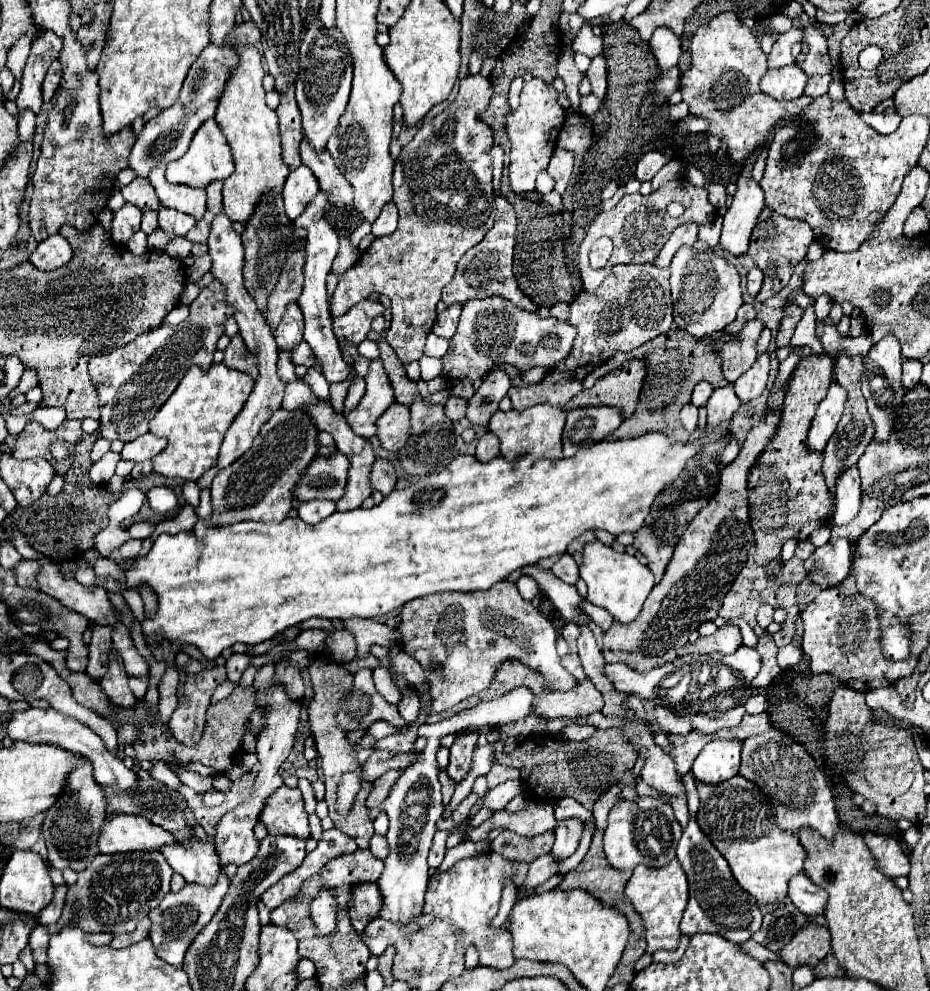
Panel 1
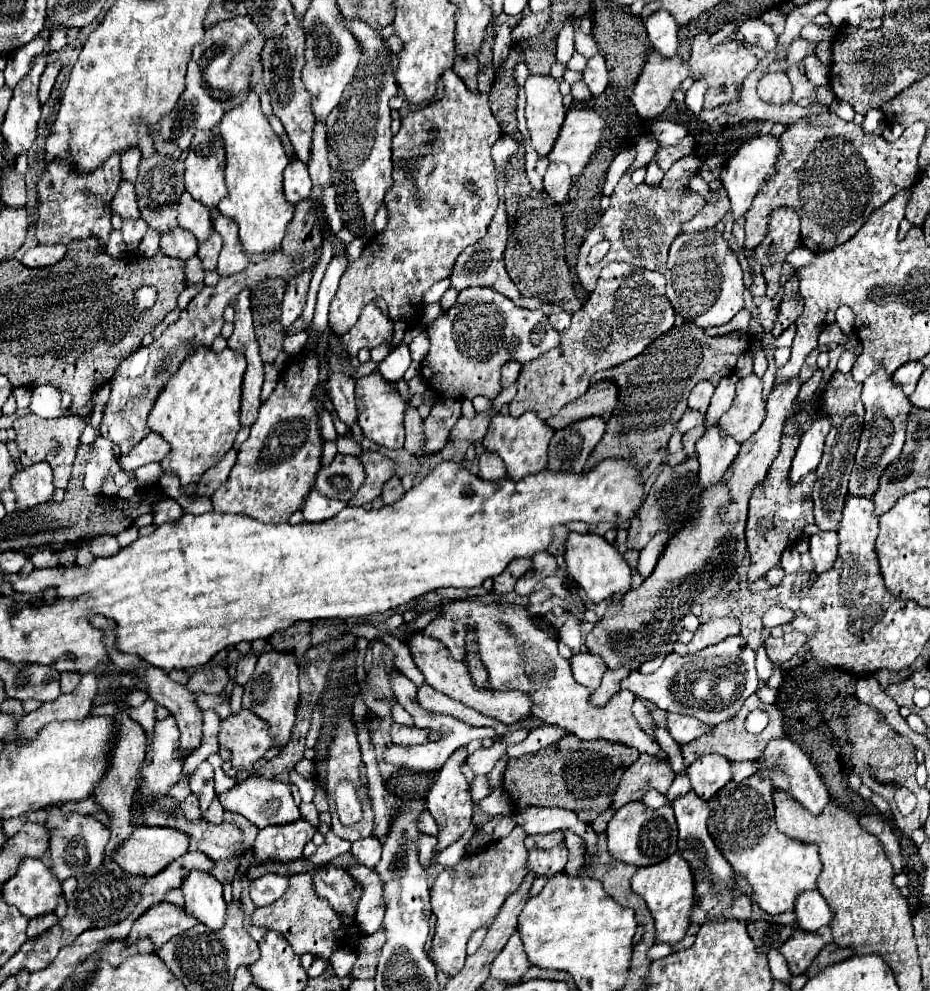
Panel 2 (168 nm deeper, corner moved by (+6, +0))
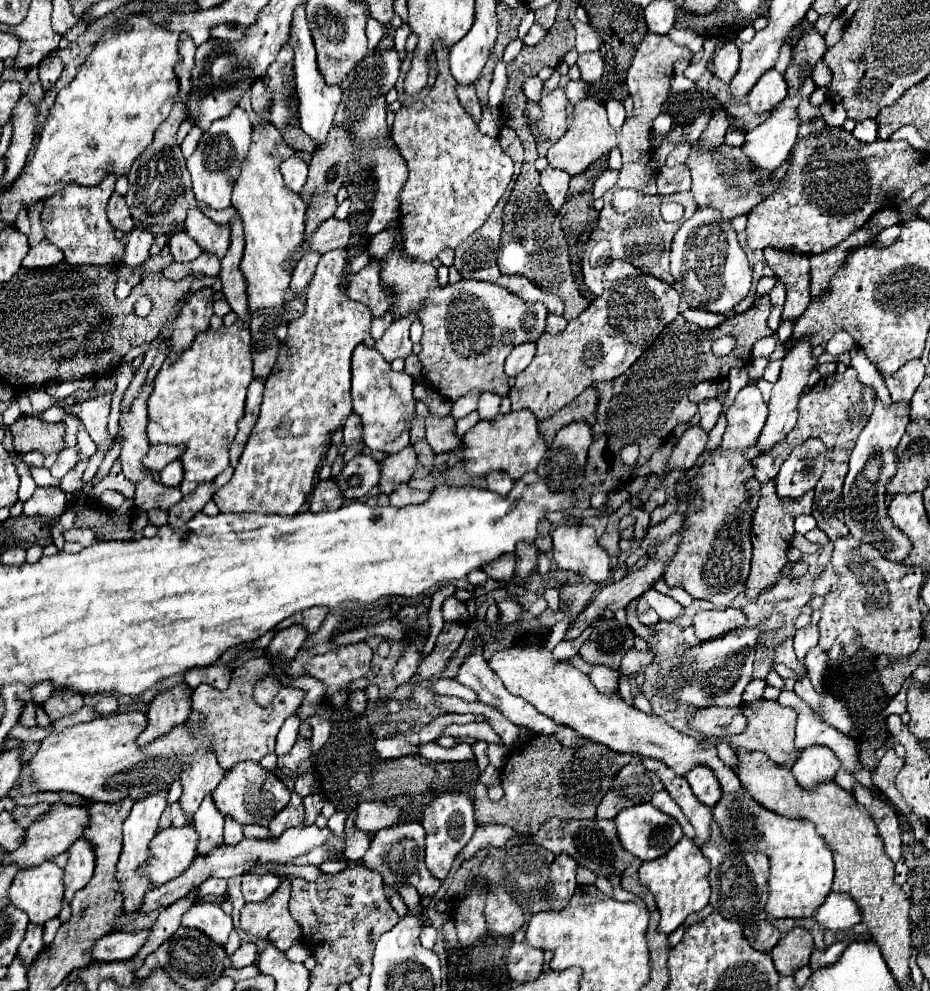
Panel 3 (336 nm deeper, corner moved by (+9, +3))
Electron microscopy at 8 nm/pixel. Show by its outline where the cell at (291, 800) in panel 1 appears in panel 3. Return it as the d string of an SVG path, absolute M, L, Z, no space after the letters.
M239 762L233 768L229 768L219 782L219 786L213 790L213 802L217 810L223 816L229 816L237 820L239 824L259 824L259 826L269 826L273 816L281 812L289 804L291 792L287 786L271 772L267 772L261 764L255 762Z

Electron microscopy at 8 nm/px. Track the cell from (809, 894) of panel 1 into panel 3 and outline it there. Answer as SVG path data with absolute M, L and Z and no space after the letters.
M831 892L831 896L825 900L825 906L817 910L815 920L819 922L821 928L827 930L847 930L859 924L863 916L851 896Z

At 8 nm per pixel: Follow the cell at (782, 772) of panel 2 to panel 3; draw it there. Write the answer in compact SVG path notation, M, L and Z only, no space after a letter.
M813 744L803 750L803 754L793 764L791 770L805 790L807 788L813 790L817 784L833 780L839 768L841 768L841 760L835 756L833 750L821 744Z

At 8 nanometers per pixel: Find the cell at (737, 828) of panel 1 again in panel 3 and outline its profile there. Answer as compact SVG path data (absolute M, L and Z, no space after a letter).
M741 790L737 796L721 796L721 800L713 806L713 818L723 828L725 838L737 838L737 846L743 850L761 850L767 854L771 864L769 874L769 900L765 906L765 912L773 918L807 918L817 912L817 908L825 902L825 898L831 892L833 882L833 854L825 840L817 834L815 824L809 820L793 820L787 816L779 816L775 812L765 810L759 806L749 792Z

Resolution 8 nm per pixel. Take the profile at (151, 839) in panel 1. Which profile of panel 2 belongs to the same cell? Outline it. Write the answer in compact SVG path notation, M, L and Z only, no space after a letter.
M136 825L134 831L130 833L130 837L120 843L114 853L112 859L130 875L156 875L156 871L162 871L168 863L172 863L172 859L184 855L188 851L188 837L176 829L168 829L168 827L144 827L144 825Z

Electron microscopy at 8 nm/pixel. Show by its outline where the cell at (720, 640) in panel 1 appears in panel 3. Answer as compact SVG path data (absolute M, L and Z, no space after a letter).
M725 608L725 610L701 610L693 618L693 628L699 640L713 640L731 630L743 628L747 616L743 610Z

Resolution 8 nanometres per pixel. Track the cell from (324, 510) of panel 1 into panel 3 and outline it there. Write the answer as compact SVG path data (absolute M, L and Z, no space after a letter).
M329 478L325 482L319 482L315 486L313 498L311 498L311 512L323 512L323 510L337 510L345 504L345 496L341 494L339 486Z

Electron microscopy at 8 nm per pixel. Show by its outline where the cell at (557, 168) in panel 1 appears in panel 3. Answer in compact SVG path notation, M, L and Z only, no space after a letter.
M547 166L541 174L541 186L549 198L549 204L559 212L565 204L565 196L567 196L567 190L569 190L569 174L563 172L563 170L557 170L557 168L551 168Z

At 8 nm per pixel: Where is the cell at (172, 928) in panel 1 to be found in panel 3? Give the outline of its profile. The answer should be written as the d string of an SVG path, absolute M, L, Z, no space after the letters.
M149 928L147 930L135 930L135 932L109 932L93 944L91 958L97 962L129 960L145 944L149 932L151 932Z

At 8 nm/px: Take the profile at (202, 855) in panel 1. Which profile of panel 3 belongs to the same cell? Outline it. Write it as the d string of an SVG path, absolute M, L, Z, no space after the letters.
M195 902L183 916L183 926L189 928L197 928L201 930L205 936L209 936L215 944L223 946L227 944L229 932L233 930L231 924L231 916L227 916L219 904L215 902L205 902L199 904Z

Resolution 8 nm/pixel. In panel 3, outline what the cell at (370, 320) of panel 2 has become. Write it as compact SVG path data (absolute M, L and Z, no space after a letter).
M387 312L385 316L381 316L381 318L373 318L373 326L371 326L371 336L375 338L375 340L379 340L383 334L385 334L385 330L391 326L391 322L393 322L393 316Z

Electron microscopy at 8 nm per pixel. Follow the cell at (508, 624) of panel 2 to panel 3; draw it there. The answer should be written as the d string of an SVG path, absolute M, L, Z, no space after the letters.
M511 646L507 650L495 652L489 660L489 666L503 680L505 688L511 694L525 698L551 720L577 728L581 736L597 744L605 744L615 752L631 752L639 756L657 758L681 776L687 776L687 772L695 766L707 766L715 772L723 794L735 794L741 790L739 778L729 766L719 760L717 750L713 746L703 748L705 740L673 730L663 718L655 714L645 714L629 706L619 696L605 696L597 692L587 674L579 672L569 662L553 662L551 652L543 650L541 646Z

